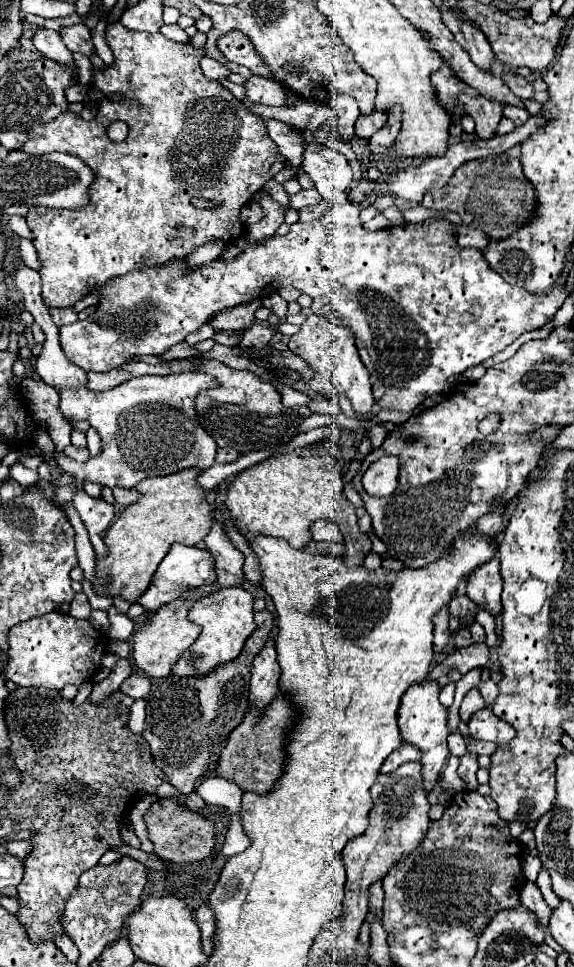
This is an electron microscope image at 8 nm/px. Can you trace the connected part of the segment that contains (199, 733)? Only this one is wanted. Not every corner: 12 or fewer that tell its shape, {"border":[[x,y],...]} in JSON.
{"border":[[272,614],[236,660],[170,676],[144,698],[142,736],[182,796],[248,710],[252,658]]}

